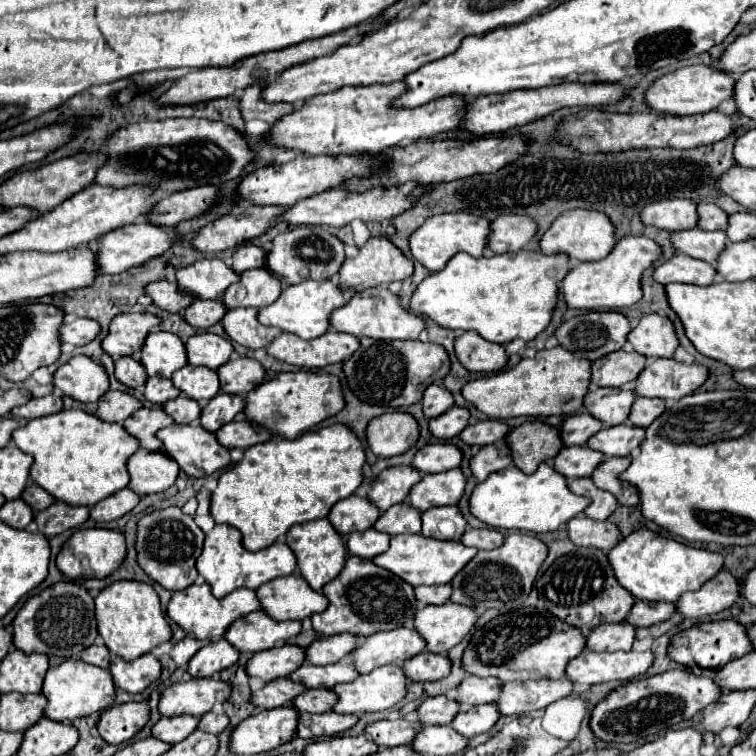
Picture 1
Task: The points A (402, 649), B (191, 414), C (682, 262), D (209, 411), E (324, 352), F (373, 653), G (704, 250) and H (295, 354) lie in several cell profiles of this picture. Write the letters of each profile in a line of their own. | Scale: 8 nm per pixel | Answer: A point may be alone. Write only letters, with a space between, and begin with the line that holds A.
A F
B
C
D
E H
G

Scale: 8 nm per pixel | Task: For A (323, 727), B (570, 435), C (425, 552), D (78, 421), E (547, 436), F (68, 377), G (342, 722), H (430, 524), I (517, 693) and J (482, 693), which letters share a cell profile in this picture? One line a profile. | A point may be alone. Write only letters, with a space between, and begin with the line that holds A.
A G
B
C
D
E
F
H
I
J

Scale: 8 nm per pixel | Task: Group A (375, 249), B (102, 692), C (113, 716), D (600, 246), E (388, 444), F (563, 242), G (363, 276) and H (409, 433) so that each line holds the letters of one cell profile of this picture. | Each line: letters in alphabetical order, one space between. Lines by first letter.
A G
B
C
D F
E H

